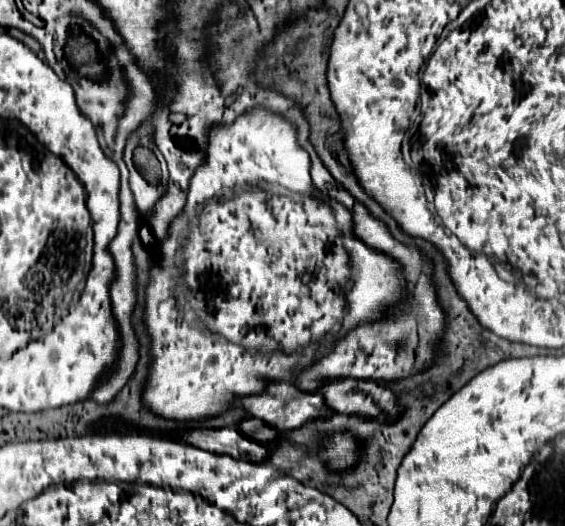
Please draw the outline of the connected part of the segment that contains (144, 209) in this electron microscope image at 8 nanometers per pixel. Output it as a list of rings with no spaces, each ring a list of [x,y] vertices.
[[[137,171],[137,173],[131,173],[131,191],[135,195],[135,203],[137,203],[137,209],[141,215],[149,215],[153,211],[153,205],[157,205],[157,201],[163,197],[163,189],[157,189],[155,185],[149,185],[143,175]]]

